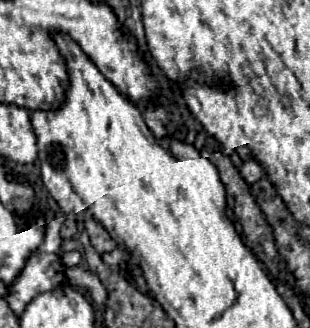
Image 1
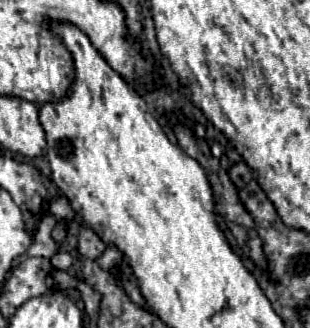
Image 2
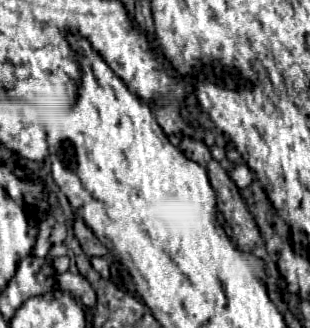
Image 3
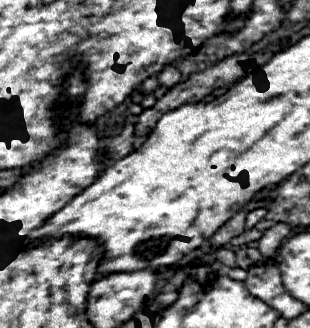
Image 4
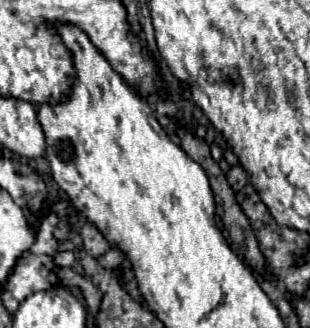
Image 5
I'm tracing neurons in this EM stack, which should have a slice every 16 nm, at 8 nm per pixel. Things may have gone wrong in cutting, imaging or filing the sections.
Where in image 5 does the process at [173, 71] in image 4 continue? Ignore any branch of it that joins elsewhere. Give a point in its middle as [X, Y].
[238, 178]

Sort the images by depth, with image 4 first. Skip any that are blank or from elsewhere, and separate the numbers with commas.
4, 3, 1, 5, 2

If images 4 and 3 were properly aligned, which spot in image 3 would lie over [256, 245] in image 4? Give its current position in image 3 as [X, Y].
[71, 269]

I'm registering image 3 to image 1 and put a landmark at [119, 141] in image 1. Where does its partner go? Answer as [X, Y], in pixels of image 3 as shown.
[129, 137]

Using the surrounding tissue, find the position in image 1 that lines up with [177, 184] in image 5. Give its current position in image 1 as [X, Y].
[183, 177]

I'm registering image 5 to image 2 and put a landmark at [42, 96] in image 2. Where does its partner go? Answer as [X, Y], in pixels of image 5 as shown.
[39, 96]

